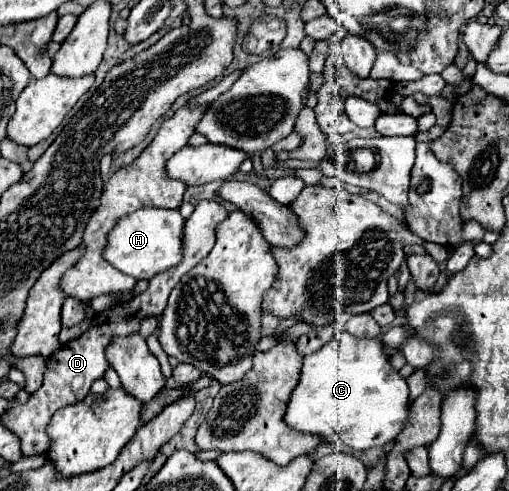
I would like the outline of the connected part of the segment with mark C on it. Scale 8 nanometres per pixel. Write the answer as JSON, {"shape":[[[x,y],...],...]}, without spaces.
{"shape":[[[342,331],[330,343],[326,343],[316,353],[304,357],[304,365],[300,371],[300,381],[294,387],[284,423],[300,433],[318,435],[328,443],[342,443],[352,449],[370,449],[384,447],[402,431],[410,403],[408,403],[408,385],[400,377],[398,371],[390,367],[390,361],[382,353],[382,343],[378,339],[356,339],[354,335]]]}

